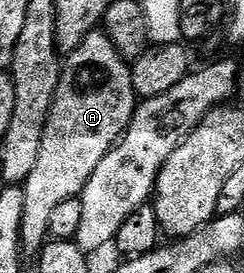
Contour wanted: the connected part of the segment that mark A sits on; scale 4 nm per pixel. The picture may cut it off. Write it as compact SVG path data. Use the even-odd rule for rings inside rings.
M99 29L88 33L84 41L71 55L65 56L64 66L58 76L58 88L50 106L50 116L44 129L44 141L40 145L40 157L28 173L22 187L24 193L24 213L20 217L18 241L23 252L30 257L37 256L46 246L50 230L48 224L52 222L53 211L69 199L77 199L82 194L84 185L88 185L88 177L96 173L96 165L104 161L104 157L114 147L126 132L126 126L134 119L136 96L132 85L131 64L120 57L120 53L106 32Z

